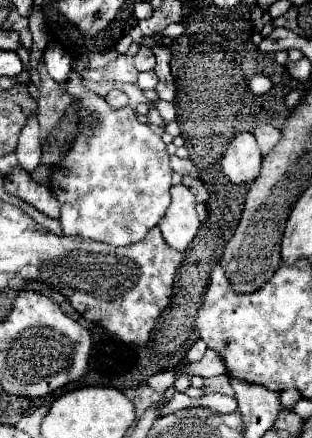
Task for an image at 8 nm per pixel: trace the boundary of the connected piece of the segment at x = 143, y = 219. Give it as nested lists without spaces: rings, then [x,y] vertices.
[[[71,73],[65,89],[75,95],[81,103],[79,109],[79,135],[71,145],[69,153],[55,165],[51,189],[61,203],[61,227],[65,235],[81,235],[93,241],[119,245],[131,245],[145,237],[145,233],[159,223],[169,207],[169,189],[173,169],[169,165],[167,145],[161,141],[163,129],[157,125],[141,123],[135,117],[135,111],[129,107],[113,109],[105,103],[103,97],[89,93],[81,87],[81,75]]]

